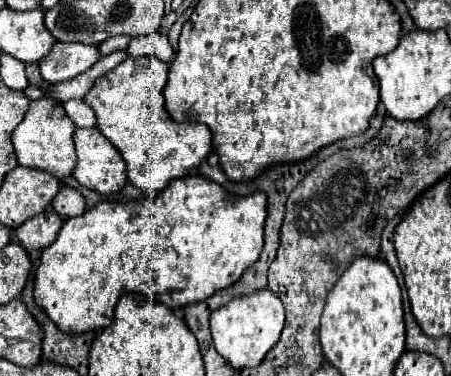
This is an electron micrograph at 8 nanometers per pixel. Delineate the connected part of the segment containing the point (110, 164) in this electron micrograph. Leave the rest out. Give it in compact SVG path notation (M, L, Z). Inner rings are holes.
M76 129L74 133L74 143L76 143L76 155L78 155L78 163L74 167L74 177L76 181L86 187L92 189L100 195L112 195L116 191L120 191L126 185L126 163L122 159L122 155L116 151L116 147L96 129Z

